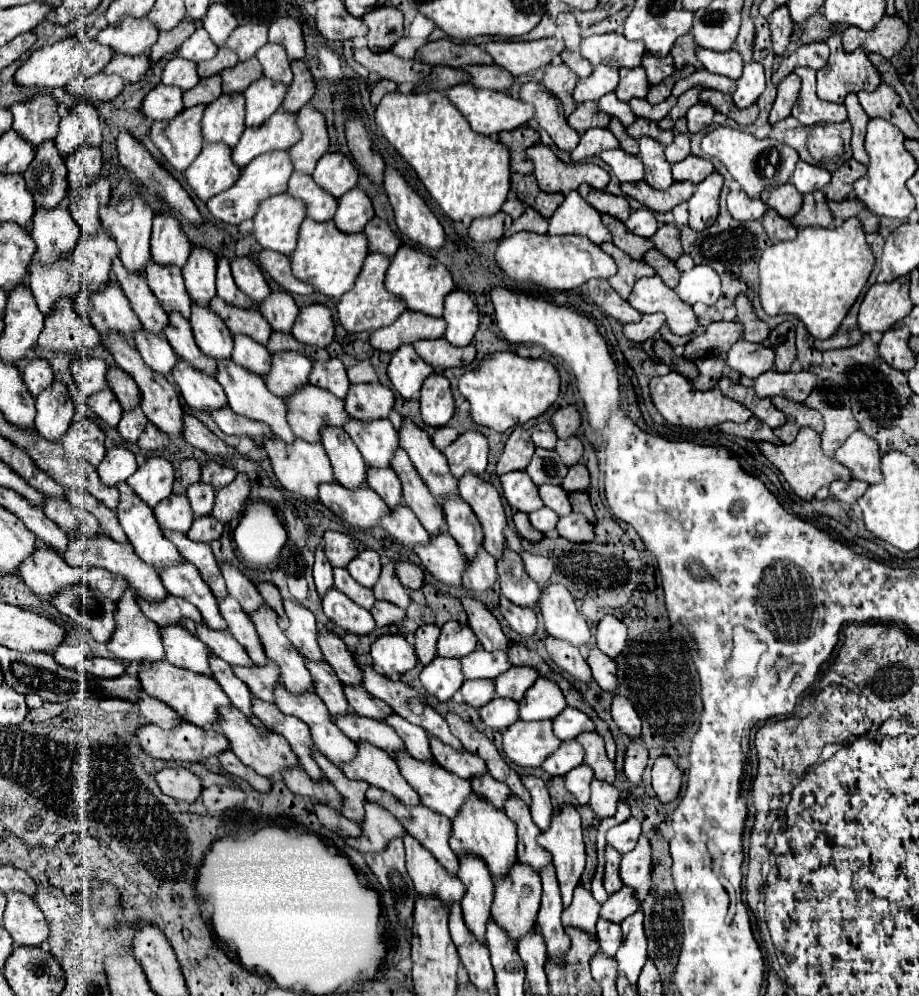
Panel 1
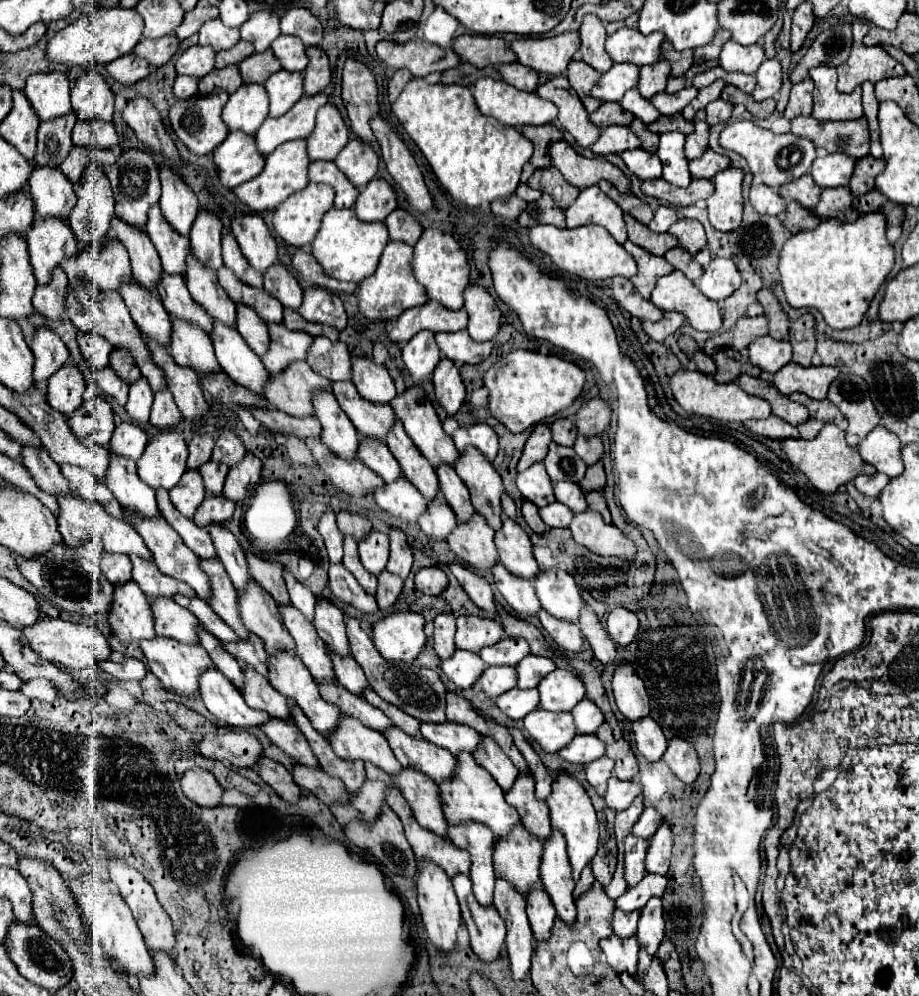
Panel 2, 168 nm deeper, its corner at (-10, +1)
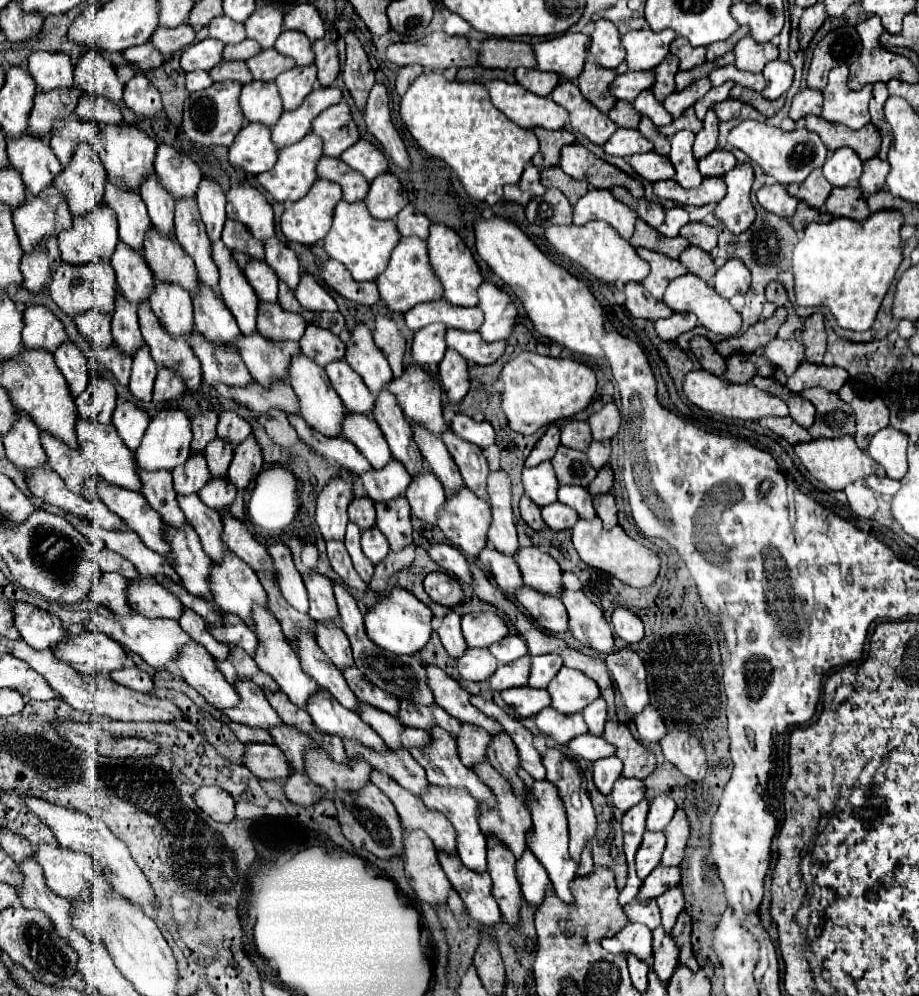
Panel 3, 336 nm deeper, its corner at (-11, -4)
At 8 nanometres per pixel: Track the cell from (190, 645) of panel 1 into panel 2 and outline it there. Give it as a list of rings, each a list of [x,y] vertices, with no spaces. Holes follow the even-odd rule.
[[[159,599],[159,603],[151,605],[155,615],[155,631],[159,637],[169,637],[185,645],[199,643],[199,621],[191,611],[179,607],[173,599]]]

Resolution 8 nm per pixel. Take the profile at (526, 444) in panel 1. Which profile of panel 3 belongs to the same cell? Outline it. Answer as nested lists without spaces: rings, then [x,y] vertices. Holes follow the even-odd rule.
[[[550,426],[546,430],[546,434],[536,442],[534,450],[530,452],[530,456],[526,458],[526,466],[538,466],[540,462],[546,462],[546,460],[552,460],[552,456],[556,454],[560,446],[560,428],[558,426]]]

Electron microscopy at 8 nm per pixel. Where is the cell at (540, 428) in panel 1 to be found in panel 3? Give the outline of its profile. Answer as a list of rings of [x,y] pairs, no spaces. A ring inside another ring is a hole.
[[[568,420],[562,426],[562,444],[574,450],[586,450],[592,442],[590,426],[588,422],[578,422],[578,420]]]

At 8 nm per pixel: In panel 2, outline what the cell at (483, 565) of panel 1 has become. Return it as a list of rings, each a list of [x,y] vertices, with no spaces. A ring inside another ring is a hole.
[[[477,515],[471,523],[457,523],[457,529],[451,533],[447,543],[465,567],[487,573],[499,563],[499,551],[493,539],[495,531],[491,531],[487,521]]]

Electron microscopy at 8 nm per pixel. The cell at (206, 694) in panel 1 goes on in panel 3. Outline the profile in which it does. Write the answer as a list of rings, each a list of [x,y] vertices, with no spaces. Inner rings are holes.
[[[132,612],[128,616],[100,616],[94,614],[90,620],[86,620],[86,628],[90,630],[102,630],[104,634],[108,634],[110,638],[118,640],[122,646],[126,646],[130,652],[142,656],[142,660],[146,660],[152,668],[162,670],[170,664],[172,658],[178,656],[180,646],[186,644],[190,640],[190,636],[178,626],[176,620],[164,620],[164,618],[146,618],[138,612]]]

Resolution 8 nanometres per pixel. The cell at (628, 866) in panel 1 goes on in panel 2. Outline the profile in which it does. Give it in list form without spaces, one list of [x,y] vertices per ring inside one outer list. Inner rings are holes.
[[[663,823],[657,833],[649,839],[649,849],[645,855],[645,871],[647,873],[659,873],[665,875],[669,869],[669,857],[671,857],[671,829],[667,823]]]

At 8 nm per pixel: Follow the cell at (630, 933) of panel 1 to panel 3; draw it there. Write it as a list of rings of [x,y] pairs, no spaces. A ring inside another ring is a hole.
[[[680,884],[666,890],[662,896],[656,898],[656,902],[658,902],[660,912],[662,912],[662,926],[664,926],[666,932],[670,932],[674,928],[674,924],[676,924],[678,914],[684,908],[684,892],[682,892]]]

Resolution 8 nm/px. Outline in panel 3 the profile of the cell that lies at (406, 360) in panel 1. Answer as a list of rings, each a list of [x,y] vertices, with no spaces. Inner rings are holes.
[[[436,322],[420,328],[412,342],[412,358],[420,366],[436,366],[446,352],[446,326]]]

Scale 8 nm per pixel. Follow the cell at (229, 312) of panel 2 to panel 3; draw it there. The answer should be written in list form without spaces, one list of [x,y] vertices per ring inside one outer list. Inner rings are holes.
[[[178,200],[176,212],[174,212],[174,232],[178,242],[188,250],[188,254],[194,258],[198,280],[212,290],[218,288],[218,268],[212,260],[210,240],[206,236],[204,222],[200,220],[200,212],[196,208],[196,200]]]

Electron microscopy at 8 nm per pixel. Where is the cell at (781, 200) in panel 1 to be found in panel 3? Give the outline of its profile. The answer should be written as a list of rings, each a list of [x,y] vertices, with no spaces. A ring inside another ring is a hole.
[[[822,170],[812,172],[804,182],[800,184],[788,184],[786,186],[788,192],[800,200],[804,200],[808,206],[812,208],[822,208],[826,198],[830,196],[832,186],[828,184],[828,180],[822,176]]]

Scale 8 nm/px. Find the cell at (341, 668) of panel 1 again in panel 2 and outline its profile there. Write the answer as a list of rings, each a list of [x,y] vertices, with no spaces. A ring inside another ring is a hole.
[[[317,599],[315,607],[315,629],[325,645],[341,657],[349,657],[349,641],[345,635],[345,617],[341,609],[325,599]]]

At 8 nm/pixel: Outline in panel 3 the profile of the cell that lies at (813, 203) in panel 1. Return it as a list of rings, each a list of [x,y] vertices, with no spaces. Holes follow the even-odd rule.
[[[858,186],[834,188],[826,200],[826,210],[834,216],[852,218],[858,222],[862,222],[870,216],[870,208]]]

